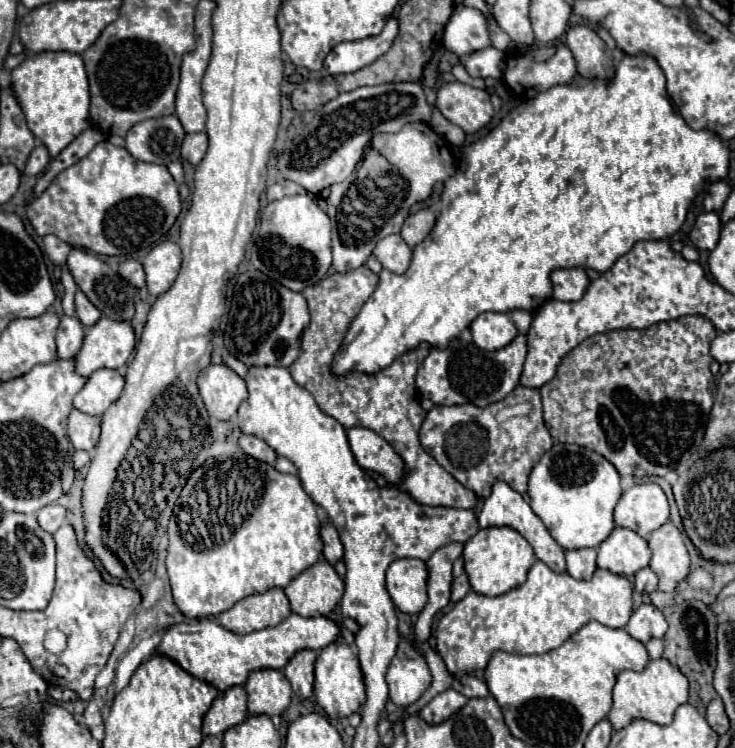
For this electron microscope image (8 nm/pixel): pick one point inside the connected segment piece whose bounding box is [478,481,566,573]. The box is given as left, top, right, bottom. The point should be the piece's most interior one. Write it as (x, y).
(505, 506)

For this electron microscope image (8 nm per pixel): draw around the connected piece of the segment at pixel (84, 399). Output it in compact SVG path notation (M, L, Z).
M98 369L74 397L74 407L86 415L102 415L122 393L122 375L114 369Z

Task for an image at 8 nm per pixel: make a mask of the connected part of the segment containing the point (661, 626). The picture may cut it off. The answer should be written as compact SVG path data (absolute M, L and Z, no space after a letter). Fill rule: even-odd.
M648 603L648 605L640 605L632 613L632 617L630 617L630 621L624 629L634 639L638 639L642 643L648 643L652 637L664 637L666 629L668 629L668 623L666 623L662 611Z

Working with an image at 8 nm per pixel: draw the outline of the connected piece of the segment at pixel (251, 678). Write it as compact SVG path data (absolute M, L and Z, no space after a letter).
M258 669L252 671L244 683L248 691L248 713L264 713L268 717L280 715L292 697L292 687L278 669Z

